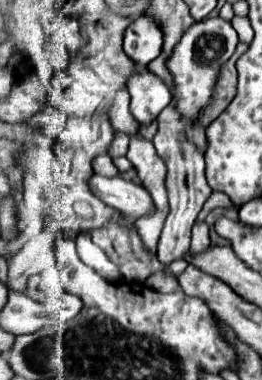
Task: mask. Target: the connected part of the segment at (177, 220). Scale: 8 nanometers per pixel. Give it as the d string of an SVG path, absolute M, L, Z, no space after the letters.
M168 105L160 113L158 123L160 127L154 137L154 147L168 167L166 187L168 187L168 199L170 199L170 213L158 241L158 259L168 267L174 259L184 257L184 253L190 249L190 229L202 205L212 195L212 189L206 183L204 155L198 153L198 147L186 137L186 129L190 127L190 121L182 117L172 105Z

